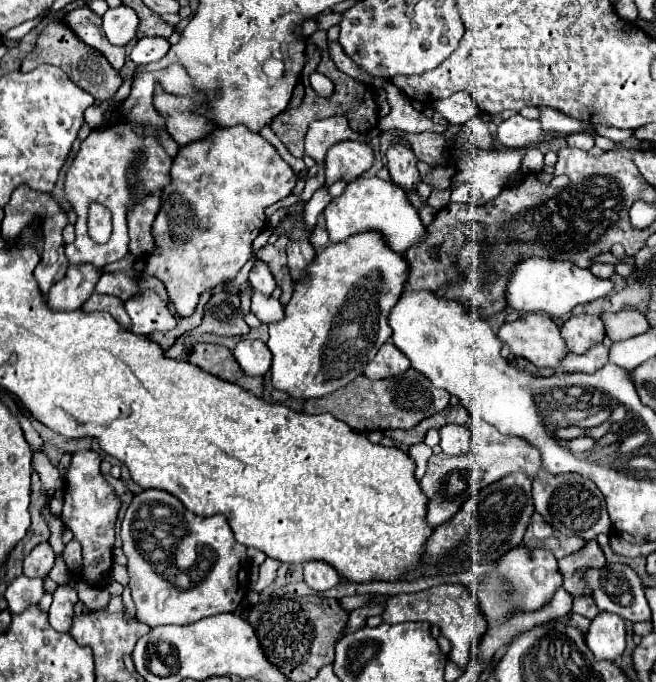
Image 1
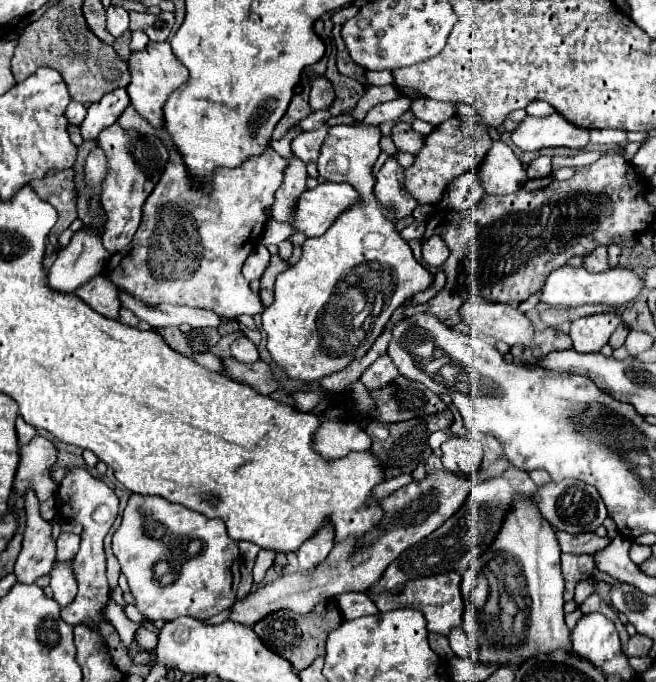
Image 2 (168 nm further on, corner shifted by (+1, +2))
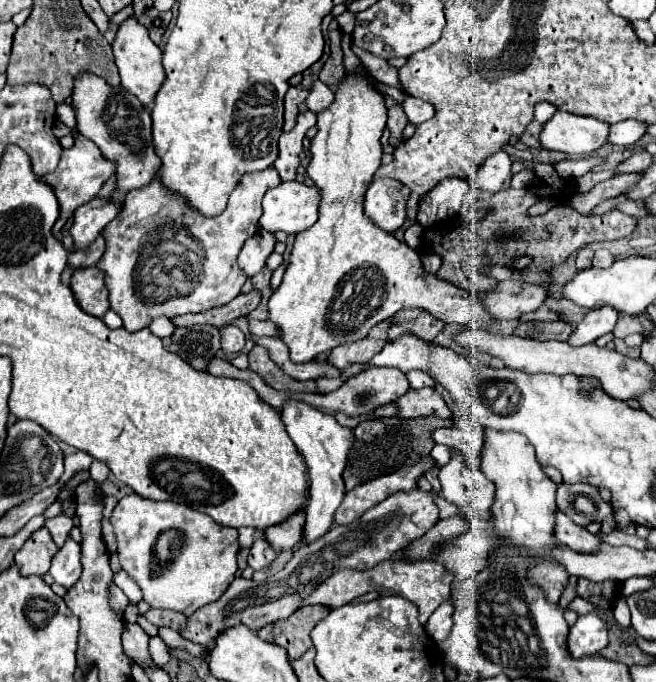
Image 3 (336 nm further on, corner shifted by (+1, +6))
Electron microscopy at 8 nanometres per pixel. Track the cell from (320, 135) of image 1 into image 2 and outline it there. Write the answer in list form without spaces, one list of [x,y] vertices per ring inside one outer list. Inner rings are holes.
[[[316,110],[316,112],[312,112],[312,116],[308,116],[300,122],[300,128],[302,128],[302,132],[310,132],[310,130],[316,130],[316,128],[324,126],[328,120],[330,120],[328,110]]]

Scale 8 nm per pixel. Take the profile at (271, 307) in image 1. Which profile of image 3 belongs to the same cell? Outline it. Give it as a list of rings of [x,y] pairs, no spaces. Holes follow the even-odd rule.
[[[274,168],[242,176],[226,210],[216,218],[204,218],[190,210],[180,196],[166,192],[160,180],[130,190],[120,214],[102,230],[106,250],[98,260],[110,292],[110,308],[122,316],[122,328],[136,332],[158,316],[198,314],[234,300],[248,280],[236,262],[238,252],[258,232],[262,194],[278,184],[280,176]]]

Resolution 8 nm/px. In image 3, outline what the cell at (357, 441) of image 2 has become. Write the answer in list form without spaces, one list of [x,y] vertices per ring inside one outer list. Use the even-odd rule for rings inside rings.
[[[286,400],[280,408],[282,422],[286,426],[286,432],[298,452],[304,456],[310,476],[310,500],[306,506],[306,526],[304,526],[304,542],[310,544],[318,538],[322,538],[334,524],[334,510],[340,506],[344,498],[344,480],[342,472],[346,468],[346,456],[354,442],[354,434],[350,428],[344,428],[336,422],[334,416],[328,418],[322,410],[296,400]]]

